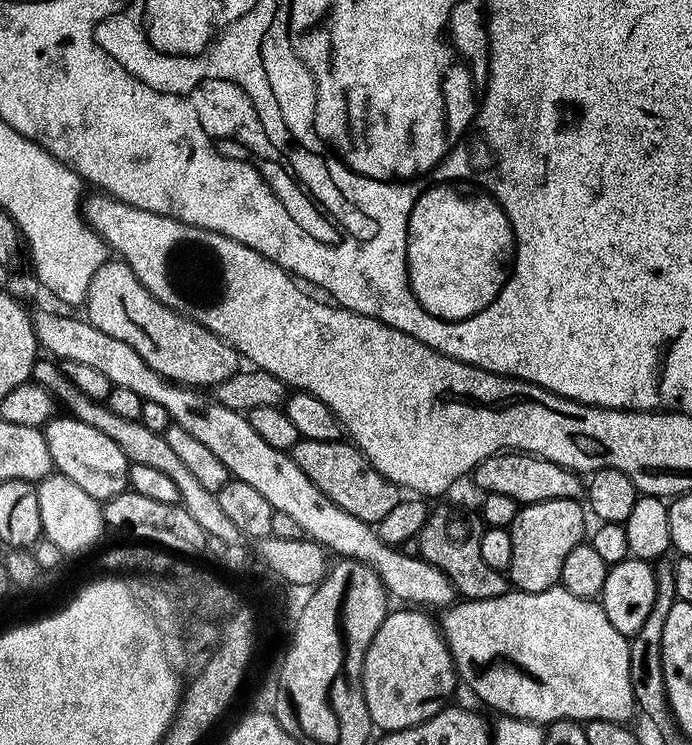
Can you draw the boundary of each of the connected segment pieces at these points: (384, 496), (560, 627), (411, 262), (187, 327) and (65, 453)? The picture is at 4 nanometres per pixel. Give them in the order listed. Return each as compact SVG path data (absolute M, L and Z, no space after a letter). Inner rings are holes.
M301 439L292 448L290 453L294 462L346 514L354 514L362 522L376 526L402 498L402 492L397 485L390 483L374 466L360 453L360 449L351 442L345 442L343 439L331 440L330 442L314 442L313 440Z
M548 588L544 592L521 592L509 590L501 596L485 596L483 598L464 598L453 602L443 609L438 616L438 627L452 651L452 663L456 666L457 677L481 700L489 704L501 717L512 717L526 720L534 725L547 726L555 720L574 720L587 722L590 720L605 720L615 724L627 725L632 712L637 711L636 699L630 686L630 643L629 637L623 636L614 626L610 626L610 618L606 618L604 609L595 599L583 600L580 596L570 594L565 588Z
M445 182L443 184L434 184L431 188L423 189L417 195L414 206L410 210L407 222L407 250L405 252L405 264L408 272L408 285L411 291L422 303L422 308L430 313L432 317L439 320L460 321L465 320L476 312L482 311L486 306L492 304L497 294L501 292L501 286L504 285L508 277L508 266L506 261L509 261L514 254L515 236L512 233L512 228L508 224L502 206L493 196L489 196L487 192L476 186L465 186L460 182Z
M110 258L98 266L98 274L90 278L88 297L84 299L86 319L102 334L134 346L147 364L160 376L183 386L215 386L230 378L241 367L242 360L235 348L216 336L203 324L167 308L138 282L134 270L119 258Z
M71 414L63 415L53 415L42 428L55 471L61 476L70 478L70 482L82 486L86 494L101 502L125 491L129 487L130 467L126 454L122 454L122 450L118 450L118 445L110 442L110 438L102 434L102 430L94 430L94 426L86 426L86 422L76 419Z

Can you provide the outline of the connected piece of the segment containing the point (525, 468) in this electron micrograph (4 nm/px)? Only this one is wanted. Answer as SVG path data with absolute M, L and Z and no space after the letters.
M511 450L486 458L477 468L472 469L470 480L481 488L481 493L502 494L516 500L520 506L547 500L575 500L582 492L581 477L571 468L563 468L549 460L541 460L538 456Z

